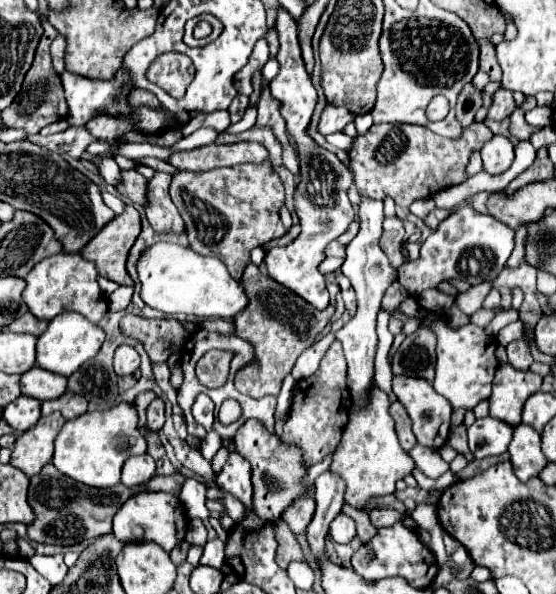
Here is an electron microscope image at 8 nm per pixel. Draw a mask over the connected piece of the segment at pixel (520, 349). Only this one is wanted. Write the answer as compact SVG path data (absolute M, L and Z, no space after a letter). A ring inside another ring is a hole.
M526 329L526 335L524 339L520 341L512 341L508 343L508 363L520 371L526 371L530 365L532 365L532 353L530 353L530 343L526 339L532 339L532 333L530 329Z

